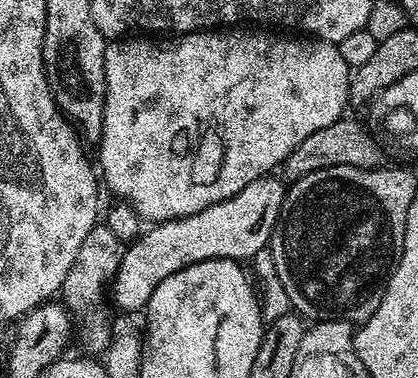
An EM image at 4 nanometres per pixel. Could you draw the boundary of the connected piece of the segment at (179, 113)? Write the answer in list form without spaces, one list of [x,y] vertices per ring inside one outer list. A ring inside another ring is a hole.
[[[213,28],[203,32],[193,32],[190,34],[181,34],[176,37],[168,36],[163,40],[157,40],[152,36],[125,36],[119,40],[112,40],[105,45],[104,48],[104,67],[106,68],[106,104],[104,105],[104,115],[102,116],[102,132],[98,149],[100,149],[100,162],[98,158],[98,170],[102,175],[103,185],[112,194],[117,194],[115,197],[120,200],[126,200],[136,213],[140,215],[145,223],[155,224],[157,222],[169,222],[175,218],[185,218],[194,212],[202,212],[202,208],[210,208],[210,204],[218,204],[222,200],[226,200],[230,196],[234,196],[238,192],[242,192],[242,188],[246,188],[246,184],[250,184],[254,180],[271,175],[272,170],[279,167],[290,156],[290,152],[294,152],[294,148],[298,148],[298,144],[302,144],[302,140],[306,140],[306,136],[311,136],[312,133],[318,132],[318,128],[330,128],[330,124],[339,122],[345,117],[347,106],[350,106],[350,69],[346,61],[342,58],[342,53],[339,51],[338,45],[335,42],[323,42],[321,38],[311,36],[292,36],[296,38],[287,38],[287,33],[273,32],[268,28]]]

